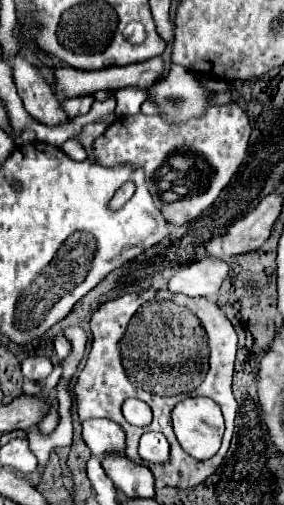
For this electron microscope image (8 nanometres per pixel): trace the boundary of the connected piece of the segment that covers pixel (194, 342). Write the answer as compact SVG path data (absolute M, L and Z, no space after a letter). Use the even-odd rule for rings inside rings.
M148 289L140 295L130 293L104 303L92 315L90 327L94 335L92 349L82 373L78 375L78 383L74 385L80 419L86 421L104 417L122 425L128 439L126 455L134 463L144 463L136 453L136 431L162 431L170 441L172 457L162 465L148 463L148 469L154 473L156 481L178 489L192 489L204 483L204 479L222 465L234 433L238 403L234 401L230 389L236 357L236 331L232 323L226 319L220 307L206 297L186 297L170 291ZM198 395L216 401L226 419L224 443L208 461L198 461L186 455L170 429L170 413L174 405ZM128 397L138 397L152 407L154 421L148 427L134 427L124 419L122 403Z

